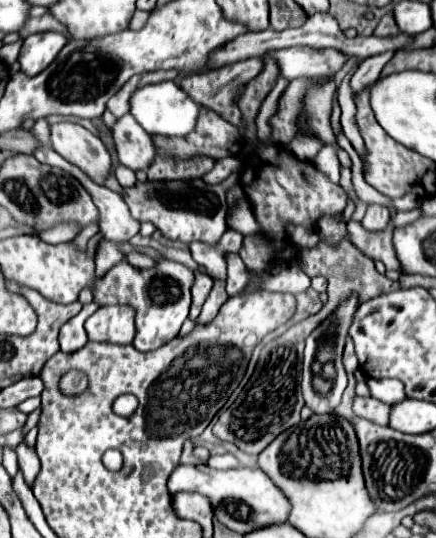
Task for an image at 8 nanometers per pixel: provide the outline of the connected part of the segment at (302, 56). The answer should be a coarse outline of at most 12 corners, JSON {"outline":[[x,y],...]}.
{"outline":[[337,49],[267,51],[287,81],[335,75],[347,61]]}

